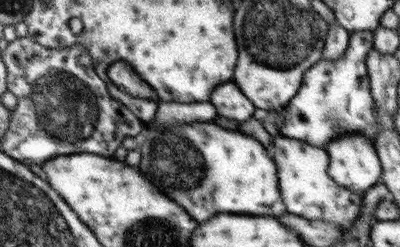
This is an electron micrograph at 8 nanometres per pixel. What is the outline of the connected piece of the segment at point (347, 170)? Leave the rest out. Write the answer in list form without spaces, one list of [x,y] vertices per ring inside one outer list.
[[[346,134],[325,147],[329,155],[327,173],[331,179],[353,191],[363,193],[381,181],[382,165],[375,146],[364,136]]]

